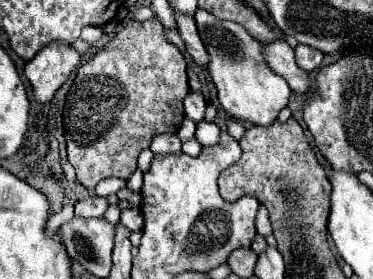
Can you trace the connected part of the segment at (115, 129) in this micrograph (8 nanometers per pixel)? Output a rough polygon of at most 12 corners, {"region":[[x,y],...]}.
{"region":[[157,17],[79,67],[63,125],[89,191],[129,179],[191,91]]}

